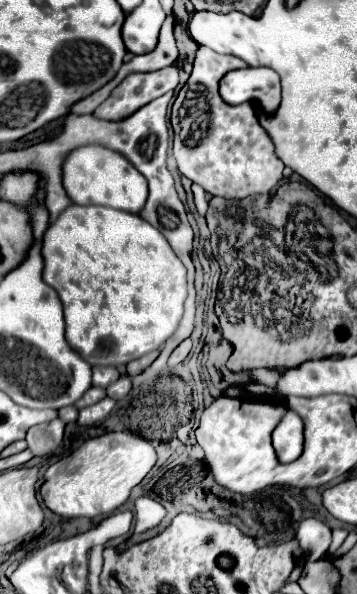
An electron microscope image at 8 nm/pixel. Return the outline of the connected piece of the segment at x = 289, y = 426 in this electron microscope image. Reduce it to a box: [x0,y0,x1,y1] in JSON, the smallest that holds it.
[272,408,304,464]

